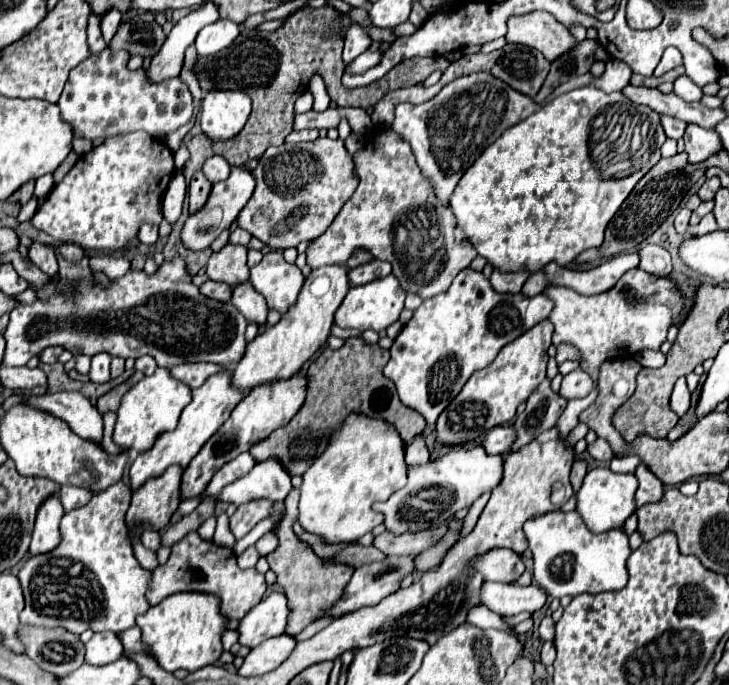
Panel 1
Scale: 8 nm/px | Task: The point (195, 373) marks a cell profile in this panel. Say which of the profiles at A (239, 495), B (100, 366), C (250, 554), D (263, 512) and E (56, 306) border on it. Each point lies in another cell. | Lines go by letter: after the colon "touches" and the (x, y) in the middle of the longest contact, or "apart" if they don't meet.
A: apart
B: apart
C: apart
D: apart
E: touches (200, 362)

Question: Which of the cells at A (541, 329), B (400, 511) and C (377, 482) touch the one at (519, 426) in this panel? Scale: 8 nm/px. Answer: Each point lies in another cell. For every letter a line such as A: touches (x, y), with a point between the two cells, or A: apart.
A: touches (534, 388)
B: touches (514, 435)
C: apart

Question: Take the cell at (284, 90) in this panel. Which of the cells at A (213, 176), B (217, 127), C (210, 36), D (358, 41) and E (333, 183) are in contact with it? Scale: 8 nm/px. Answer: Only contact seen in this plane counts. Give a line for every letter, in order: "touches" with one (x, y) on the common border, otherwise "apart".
A: touches (224, 158)
B: touches (234, 90)
C: touches (223, 49)
D: touches (342, 54)
E: touches (270, 146)

